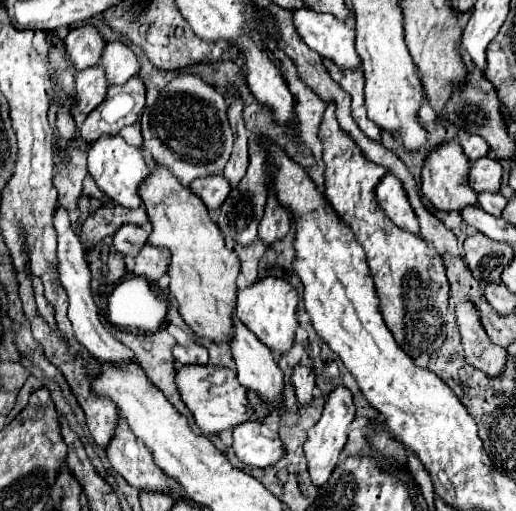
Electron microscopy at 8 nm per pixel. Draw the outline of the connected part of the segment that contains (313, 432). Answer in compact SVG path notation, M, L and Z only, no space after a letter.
M337 385L335 389L329 391L327 399L325 399L325 407L323 407L323 415L319 419L319 423L315 427L311 427L307 431L307 441L303 445L305 449L305 457L309 461L309 475L311 475L311 481L321 487L327 483L327 479L331 477L331 471L333 467L337 465L339 461L339 453L343 449L343 445L347 443L347 427L349 423L353 421L355 417L355 403L353 403L353 393L343 387L343 385Z

